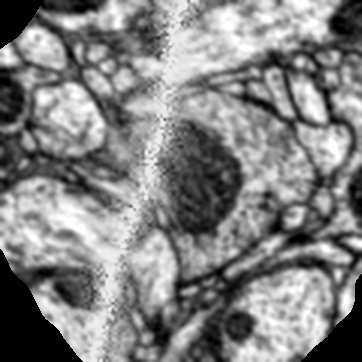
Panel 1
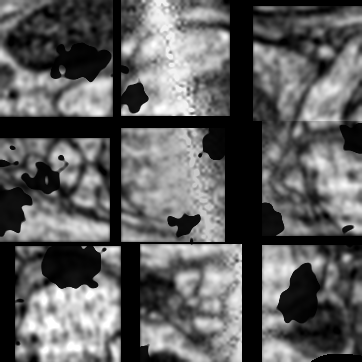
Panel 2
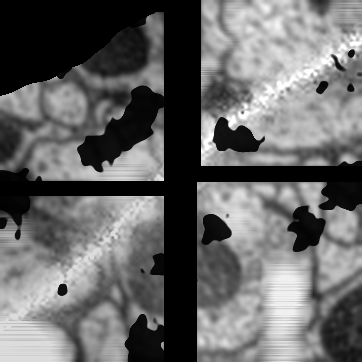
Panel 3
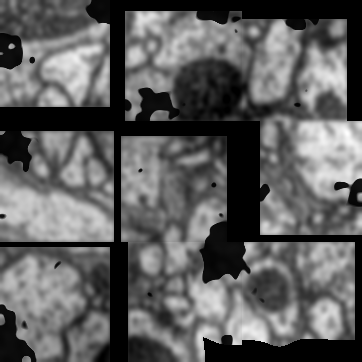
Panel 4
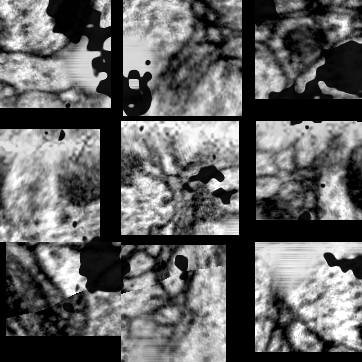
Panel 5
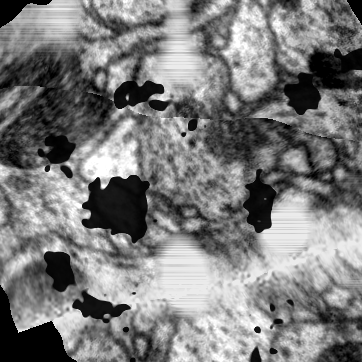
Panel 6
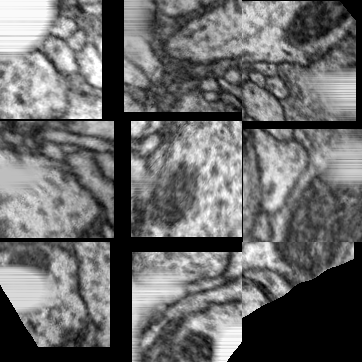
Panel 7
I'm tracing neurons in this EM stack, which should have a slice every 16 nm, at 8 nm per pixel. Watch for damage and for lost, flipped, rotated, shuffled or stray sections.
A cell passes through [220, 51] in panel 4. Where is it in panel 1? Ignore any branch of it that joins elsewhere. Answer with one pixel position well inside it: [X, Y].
[218, 204]

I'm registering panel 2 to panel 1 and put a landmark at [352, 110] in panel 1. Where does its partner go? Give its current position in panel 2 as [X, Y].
[40, 111]

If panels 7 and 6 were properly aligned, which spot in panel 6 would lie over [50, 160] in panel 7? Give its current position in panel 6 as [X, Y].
[346, 164]

